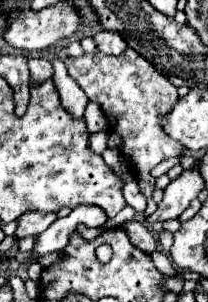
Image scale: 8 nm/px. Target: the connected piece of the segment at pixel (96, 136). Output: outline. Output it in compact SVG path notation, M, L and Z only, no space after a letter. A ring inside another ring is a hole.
M100 131L100 133L92 133L90 135L90 149L94 153L104 153L108 149L108 133Z

